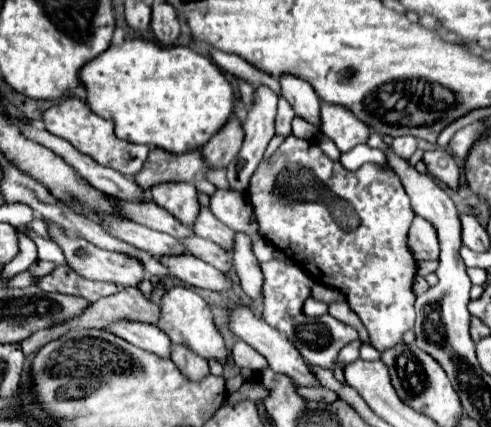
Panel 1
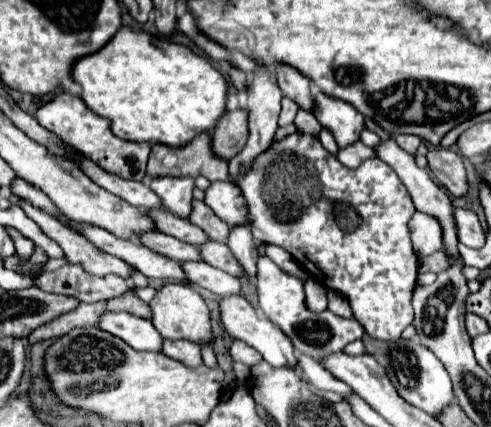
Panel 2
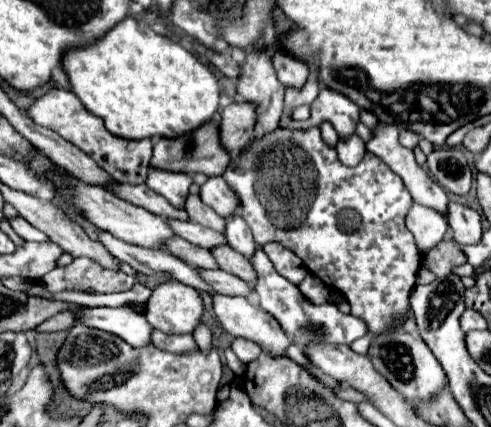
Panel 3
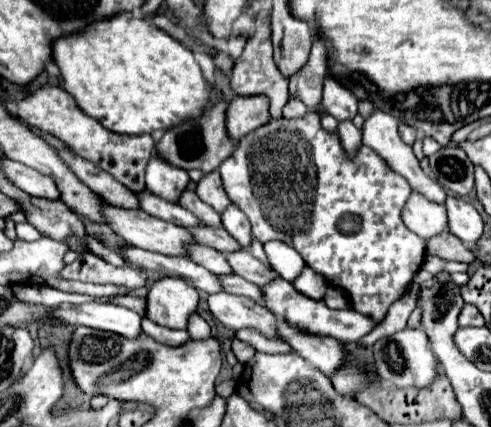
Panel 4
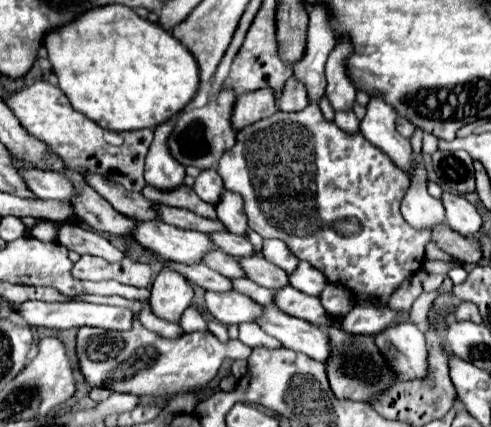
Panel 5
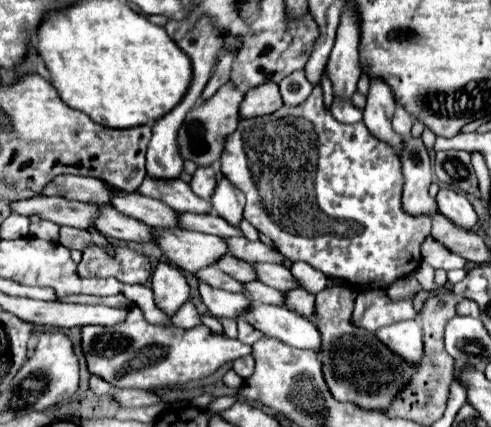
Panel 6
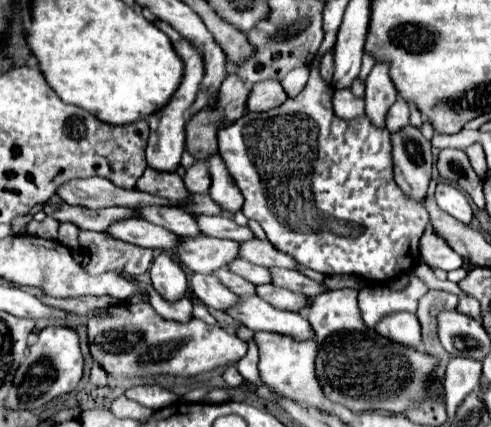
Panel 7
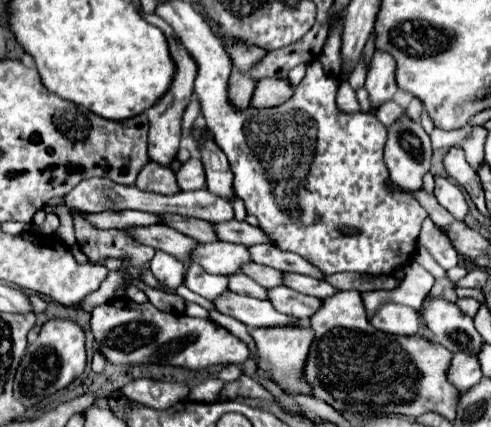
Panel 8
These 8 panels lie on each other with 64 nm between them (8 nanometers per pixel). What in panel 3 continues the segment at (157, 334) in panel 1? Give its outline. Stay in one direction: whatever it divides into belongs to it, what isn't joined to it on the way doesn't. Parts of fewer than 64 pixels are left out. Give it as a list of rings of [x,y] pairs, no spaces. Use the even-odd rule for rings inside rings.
[[[70,306],[70,310],[76,310],[76,316],[82,324],[98,330],[112,332],[126,340],[134,348],[142,348],[144,344],[150,344],[150,332],[152,326],[144,318],[144,314],[134,312],[130,306],[118,306],[118,308],[76,308]]]

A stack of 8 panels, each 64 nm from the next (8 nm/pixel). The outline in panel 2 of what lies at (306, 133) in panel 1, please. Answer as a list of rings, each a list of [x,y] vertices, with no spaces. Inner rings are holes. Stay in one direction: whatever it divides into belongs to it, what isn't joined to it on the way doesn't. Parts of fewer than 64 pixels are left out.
[[[300,108],[300,110],[298,110],[298,114],[296,114],[296,120],[294,120],[294,122],[300,126],[300,132],[318,134],[318,132],[320,132],[320,124],[316,124],[314,120],[316,120],[316,118],[314,118],[314,116],[310,116],[310,112],[308,112],[308,110]]]

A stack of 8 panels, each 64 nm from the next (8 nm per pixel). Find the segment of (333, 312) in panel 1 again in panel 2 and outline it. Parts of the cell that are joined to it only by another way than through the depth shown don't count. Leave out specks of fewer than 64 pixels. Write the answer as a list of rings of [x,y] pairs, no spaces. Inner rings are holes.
[[[328,292],[328,310],[342,318],[352,318],[350,304],[348,300],[344,300],[344,296],[340,296],[340,292]]]

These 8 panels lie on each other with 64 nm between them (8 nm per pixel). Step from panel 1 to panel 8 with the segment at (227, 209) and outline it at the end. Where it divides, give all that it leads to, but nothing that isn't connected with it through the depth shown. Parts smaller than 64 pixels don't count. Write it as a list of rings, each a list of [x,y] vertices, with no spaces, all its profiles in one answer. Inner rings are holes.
[[[192,154],[188,162],[184,162],[180,166],[180,170],[176,172],[178,184],[182,190],[200,190],[206,184],[206,176],[204,176],[204,168],[200,164],[198,154]]]

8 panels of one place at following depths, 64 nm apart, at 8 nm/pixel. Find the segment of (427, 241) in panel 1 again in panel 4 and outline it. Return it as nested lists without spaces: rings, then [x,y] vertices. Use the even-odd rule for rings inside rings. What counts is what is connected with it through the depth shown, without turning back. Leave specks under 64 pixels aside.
[[[412,190],[402,208],[402,220],[412,232],[424,236],[426,240],[436,236],[436,232],[442,232],[448,224],[444,204],[436,204],[416,190]]]

